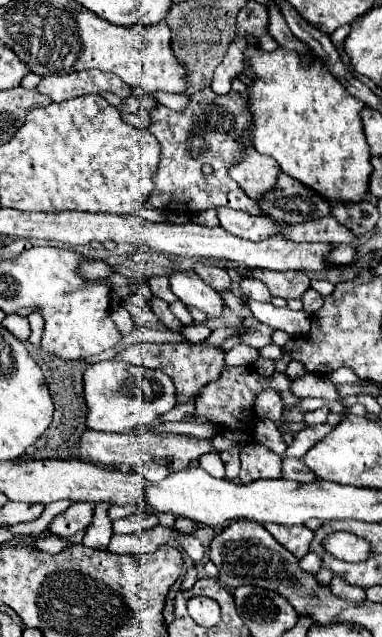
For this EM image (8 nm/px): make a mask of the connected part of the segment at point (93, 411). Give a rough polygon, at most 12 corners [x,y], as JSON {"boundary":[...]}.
{"boundary":[[121,361],[83,373],[87,429],[125,433],[177,403],[165,373]]}

